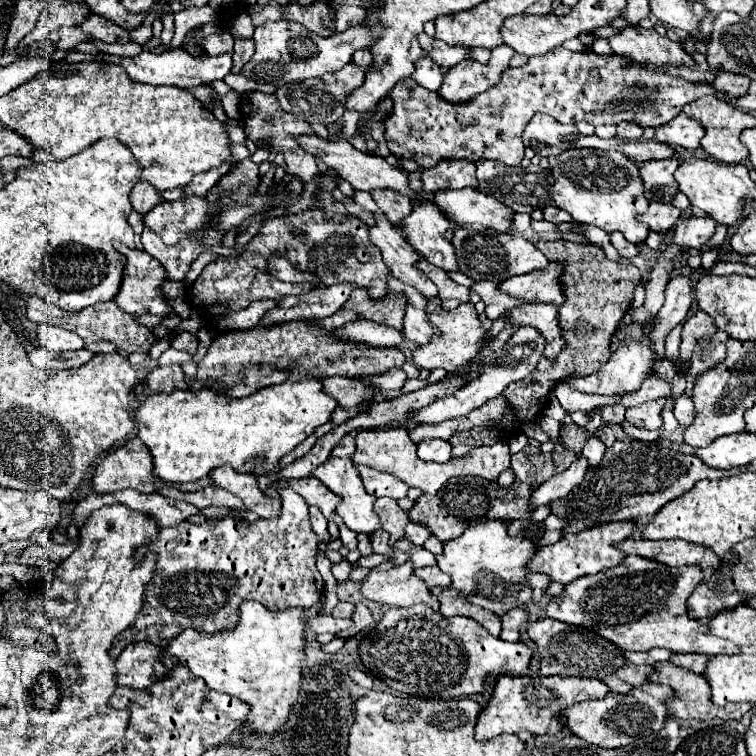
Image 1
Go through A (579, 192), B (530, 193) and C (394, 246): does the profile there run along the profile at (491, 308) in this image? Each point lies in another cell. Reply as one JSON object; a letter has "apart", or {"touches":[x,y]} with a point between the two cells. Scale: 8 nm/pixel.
{"A":"apart","B":"apart","C":"apart"}

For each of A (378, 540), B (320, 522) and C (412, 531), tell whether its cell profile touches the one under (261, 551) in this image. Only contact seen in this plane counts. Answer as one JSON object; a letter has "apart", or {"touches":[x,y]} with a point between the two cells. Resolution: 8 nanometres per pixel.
{"A":"apart","B":{"touches":[311,526]},"C":"apart"}

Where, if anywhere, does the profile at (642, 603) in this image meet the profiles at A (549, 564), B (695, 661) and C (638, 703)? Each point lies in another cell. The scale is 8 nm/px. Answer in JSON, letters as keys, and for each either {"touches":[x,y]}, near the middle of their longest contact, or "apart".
{"A":{"touches":[597,572]},"B":{"touches":[692,652]},"C":"apart"}

